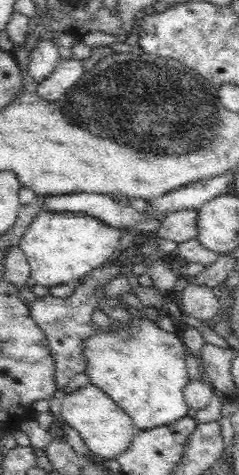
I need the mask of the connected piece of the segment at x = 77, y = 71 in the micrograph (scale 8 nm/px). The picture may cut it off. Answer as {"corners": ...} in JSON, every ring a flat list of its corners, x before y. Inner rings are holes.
{"corners":[[72,58,60,60,52,68,50,76,38,85,29,85,38,97,53,102,62,97,84,75,82,60]]}

